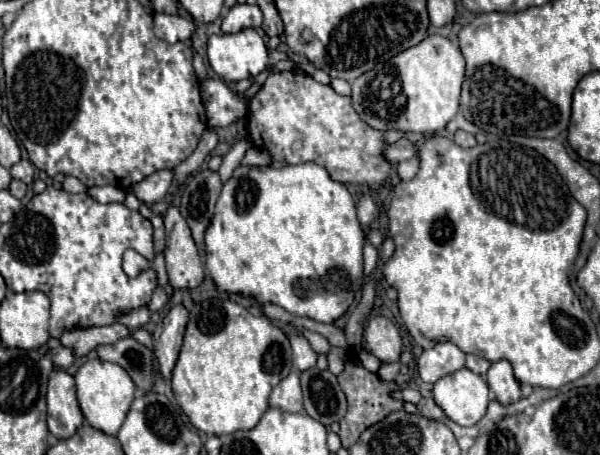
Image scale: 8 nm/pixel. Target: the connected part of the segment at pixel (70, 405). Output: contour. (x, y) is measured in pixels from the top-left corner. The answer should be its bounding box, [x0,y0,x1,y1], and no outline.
[47,369,83,437]

